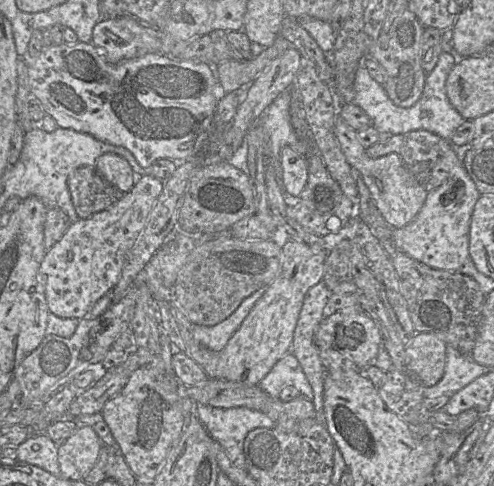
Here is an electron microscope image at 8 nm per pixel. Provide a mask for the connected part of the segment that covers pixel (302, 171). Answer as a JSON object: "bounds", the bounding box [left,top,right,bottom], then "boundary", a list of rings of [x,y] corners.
{"bounds":[280,147,308,197],"boundary":[[[290,147],[281,151],[280,184],[285,194],[299,197],[308,180],[308,163],[305,156]]]}

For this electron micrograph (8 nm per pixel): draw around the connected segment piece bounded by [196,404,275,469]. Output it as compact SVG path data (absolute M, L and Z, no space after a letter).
M198 404L196 411L208 433L241 469L245 469L243 442L247 434L253 429L270 428L275 424L266 414L246 407L217 408Z

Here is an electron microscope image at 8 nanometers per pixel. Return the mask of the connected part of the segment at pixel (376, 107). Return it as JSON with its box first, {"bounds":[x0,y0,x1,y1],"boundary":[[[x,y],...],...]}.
{"bounds":[353,52,465,141],"boundary":[[[442,52],[436,66],[426,76],[421,97],[413,106],[408,108],[395,105],[388,97],[384,86],[377,83],[361,64],[355,75],[353,104],[366,112],[372,120],[372,126],[378,132],[405,135],[414,130],[427,130],[444,140],[450,141],[456,129],[465,121],[461,114],[451,105],[446,95],[446,80],[458,58],[454,52]]]}

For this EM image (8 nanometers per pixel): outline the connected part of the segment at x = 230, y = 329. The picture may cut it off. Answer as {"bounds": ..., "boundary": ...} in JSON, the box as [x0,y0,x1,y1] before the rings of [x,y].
{"bounds":[194,288,266,352],"boundary":[[[266,288],[255,291],[242,301],[238,308],[225,320],[214,325],[194,325],[194,337],[204,347],[221,352],[227,345],[229,339],[240,327],[242,322],[251,312],[256,302],[262,297]]]}

